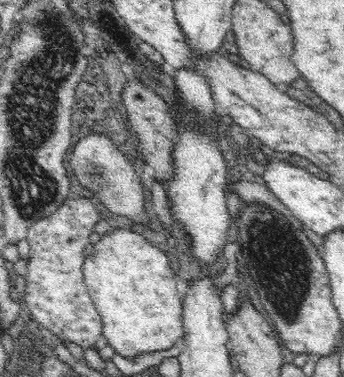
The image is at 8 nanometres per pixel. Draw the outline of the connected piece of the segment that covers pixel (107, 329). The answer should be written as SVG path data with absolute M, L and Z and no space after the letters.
M123 225L103 234L94 245L93 255L85 260L83 276L88 295L102 320L101 344L111 347L115 355L121 355L123 359L139 359L139 355L169 349L183 339L183 301L177 289L176 275L161 247L151 244L148 237L138 235L137 231Z

